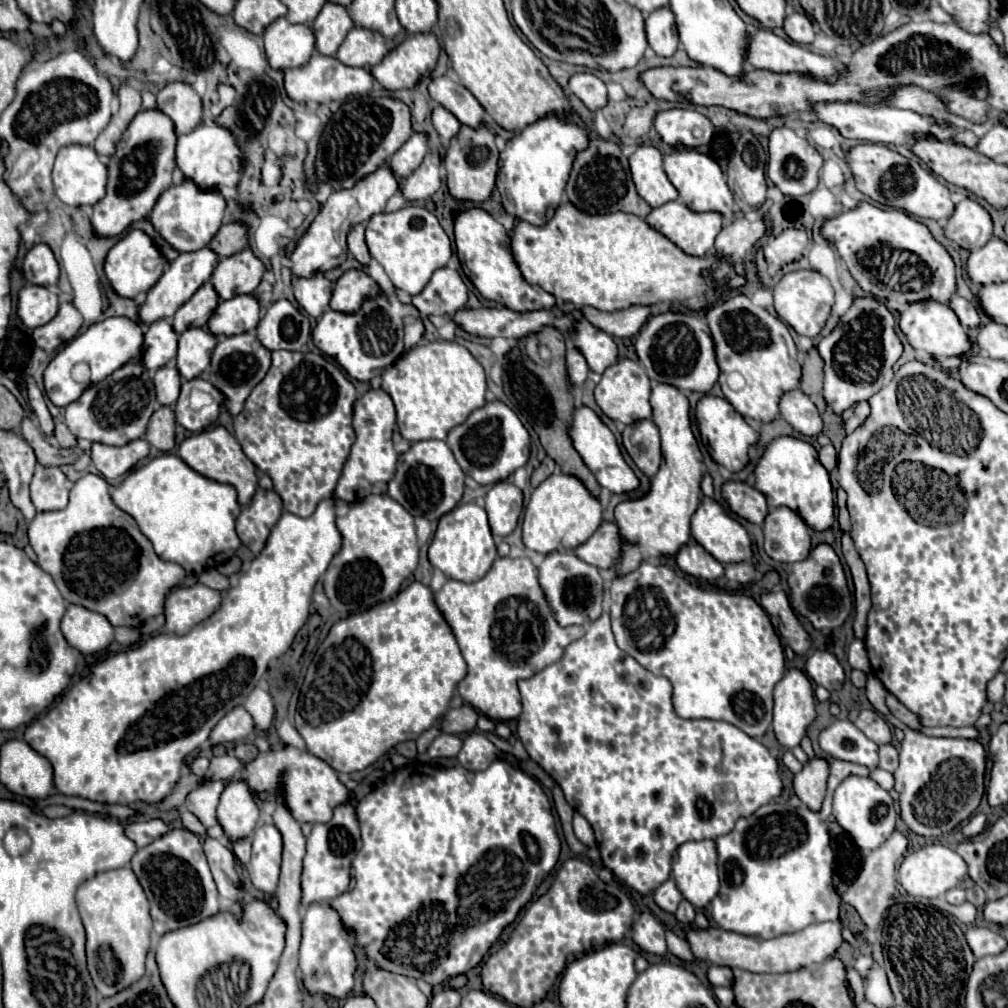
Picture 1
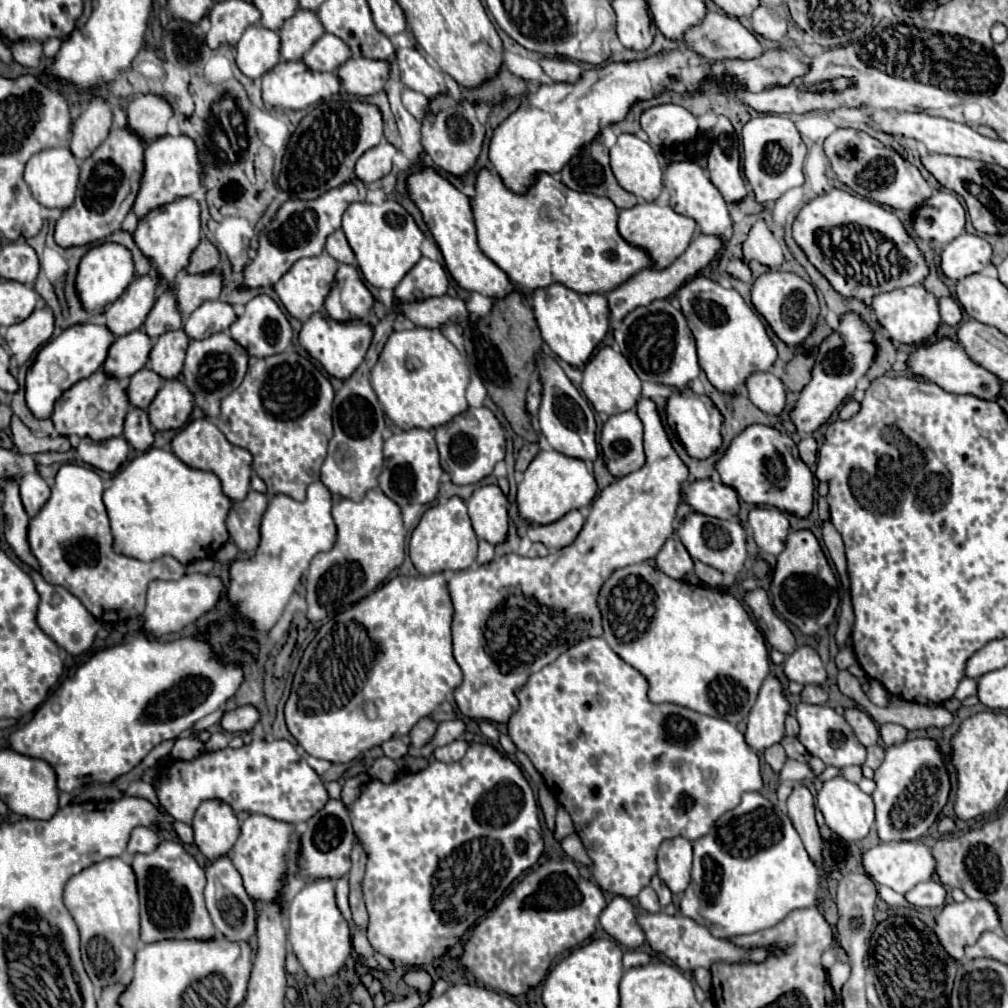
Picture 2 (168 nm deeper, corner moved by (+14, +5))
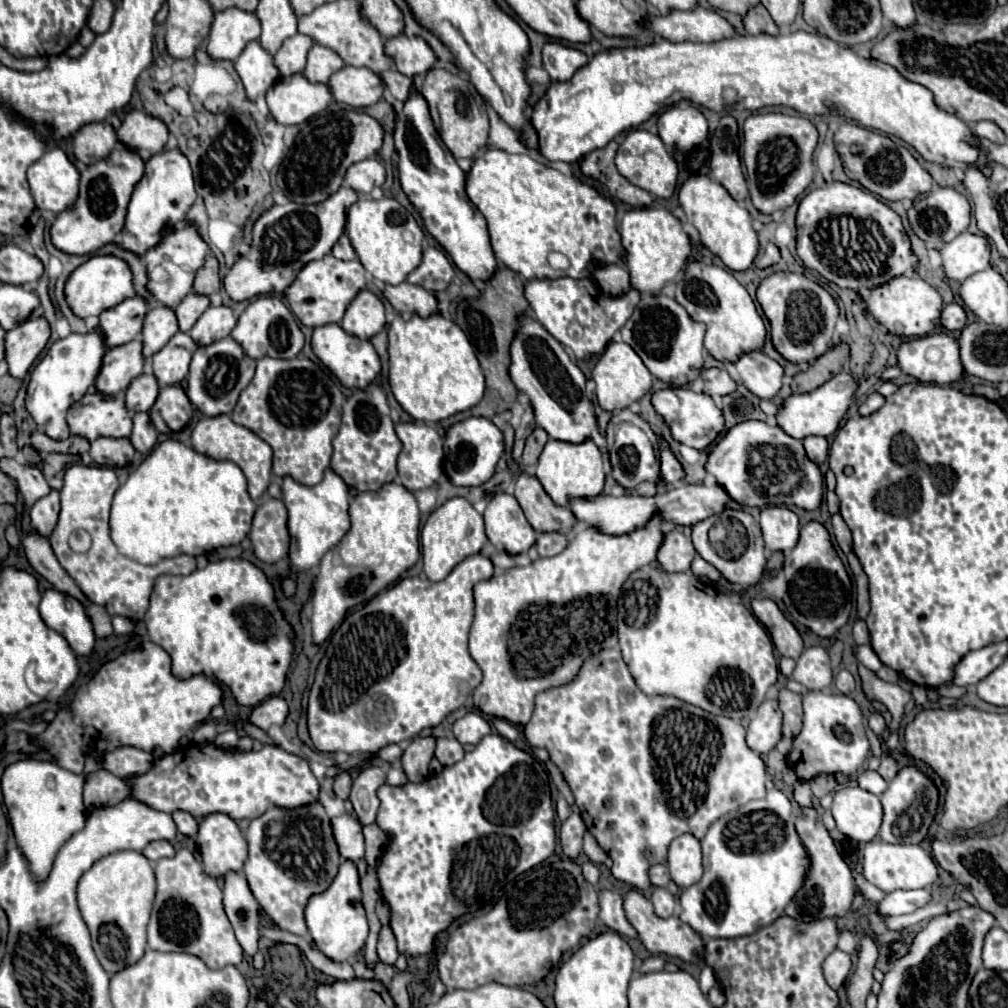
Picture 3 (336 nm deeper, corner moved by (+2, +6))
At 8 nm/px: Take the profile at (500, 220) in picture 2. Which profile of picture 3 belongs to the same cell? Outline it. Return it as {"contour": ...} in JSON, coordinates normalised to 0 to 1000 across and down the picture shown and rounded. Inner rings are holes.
{"contour":[[[482,147],[482,151],[470,157],[462,173],[462,192],[484,220],[492,258],[520,276],[583,276],[591,260],[619,256],[609,222],[609,202],[597,196],[587,185],[546,167],[534,153],[504,153],[494,147]],[[544,250],[562,252],[565,266],[548,268],[542,258]]]}

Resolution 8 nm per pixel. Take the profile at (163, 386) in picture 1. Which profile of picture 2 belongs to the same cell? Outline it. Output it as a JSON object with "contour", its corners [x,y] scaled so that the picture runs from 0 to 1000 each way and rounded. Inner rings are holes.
{"contour":[[[149,364],[139,366],[129,374],[129,382],[125,384],[125,390],[129,394],[129,402],[147,406],[147,402],[153,398],[155,390],[159,388],[161,376],[157,370],[153,370]]]}

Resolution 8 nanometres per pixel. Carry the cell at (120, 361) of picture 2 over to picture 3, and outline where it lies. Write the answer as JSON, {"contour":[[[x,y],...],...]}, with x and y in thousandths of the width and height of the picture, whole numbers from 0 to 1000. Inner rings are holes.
{"contour":[[[131,337],[117,345],[109,345],[103,351],[93,385],[103,395],[115,395],[127,385],[129,377],[141,371],[141,365],[143,353],[139,337]]]}

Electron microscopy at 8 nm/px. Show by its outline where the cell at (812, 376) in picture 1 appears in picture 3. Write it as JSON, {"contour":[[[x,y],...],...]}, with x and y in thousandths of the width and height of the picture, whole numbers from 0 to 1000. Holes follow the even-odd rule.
{"contour":[[[833,341],[825,347],[821,347],[808,361],[804,361],[804,365],[800,369],[792,369],[788,373],[786,389],[788,391],[798,391],[798,389],[810,387],[817,379],[821,379],[825,373],[835,369],[837,363],[839,363],[839,357],[841,357],[841,343],[839,341]]]}

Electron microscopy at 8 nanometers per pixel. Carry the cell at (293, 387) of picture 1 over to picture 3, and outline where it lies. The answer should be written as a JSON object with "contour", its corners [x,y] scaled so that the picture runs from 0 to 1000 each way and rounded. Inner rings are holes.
{"contour":[[[264,353],[254,359],[254,371],[246,385],[240,387],[228,413],[234,421],[244,423],[270,442],[272,470],[290,472],[298,480],[312,482],[327,462],[329,437],[337,425],[339,401],[341,391],[319,361],[312,361],[306,355],[272,357]]]}

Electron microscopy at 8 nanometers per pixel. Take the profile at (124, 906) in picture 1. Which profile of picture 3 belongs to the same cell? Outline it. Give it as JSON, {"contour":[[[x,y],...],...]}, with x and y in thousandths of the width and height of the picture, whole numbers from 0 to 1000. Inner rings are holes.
{"contour":[[[125,843],[99,851],[77,875],[77,899],[89,923],[95,950],[107,966],[137,954],[145,942],[145,917],[155,885],[149,853],[141,845]]]}

